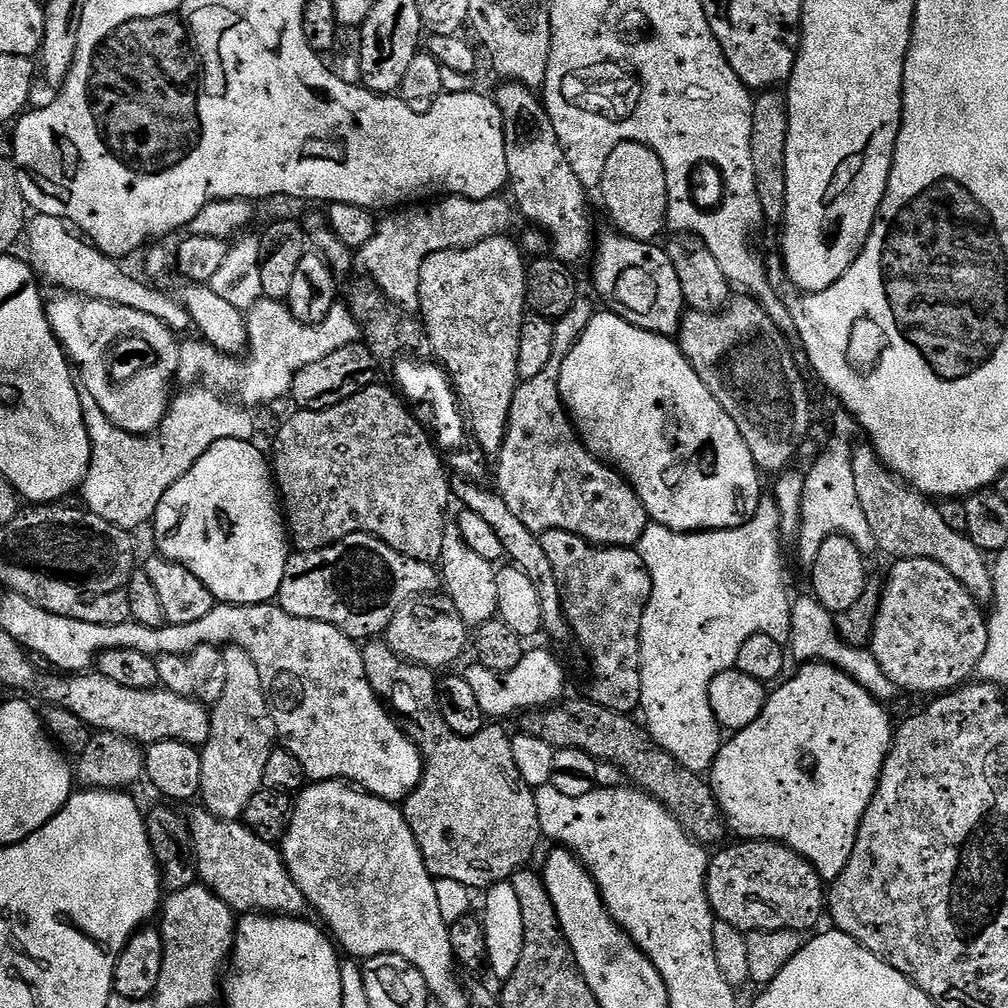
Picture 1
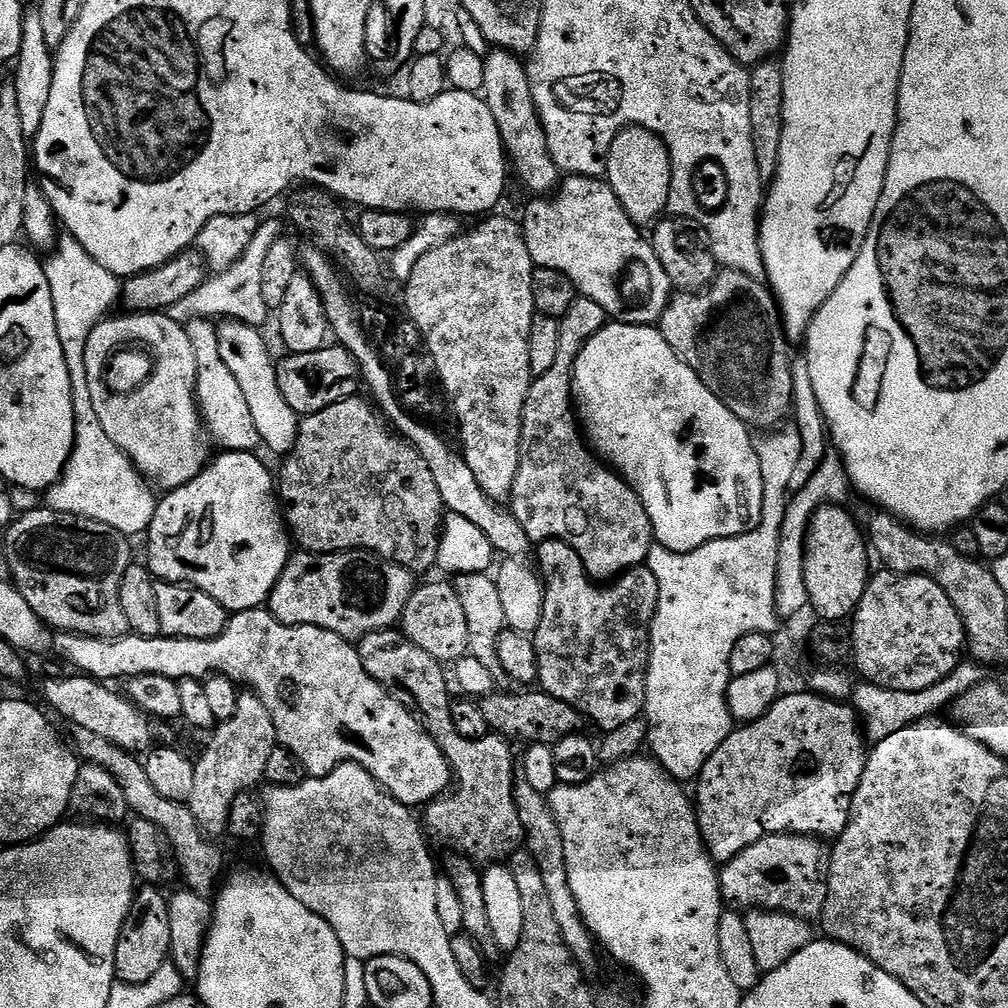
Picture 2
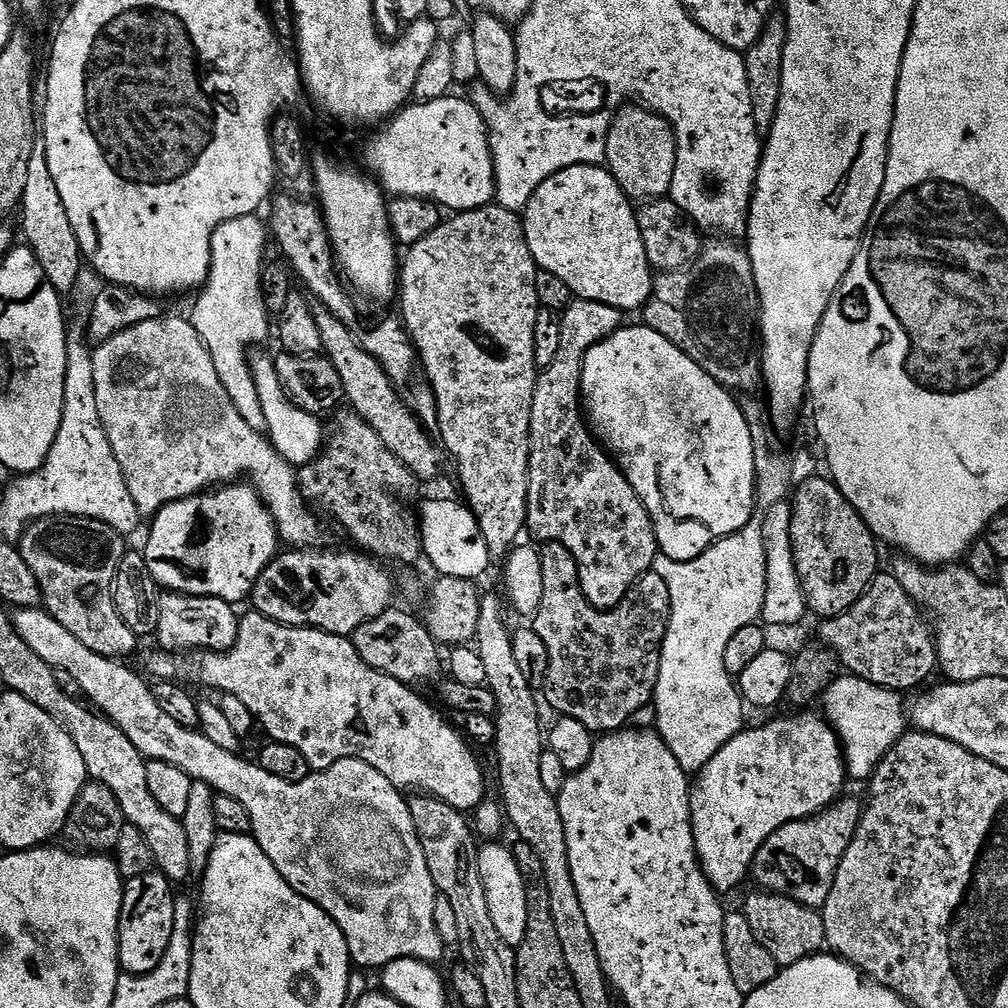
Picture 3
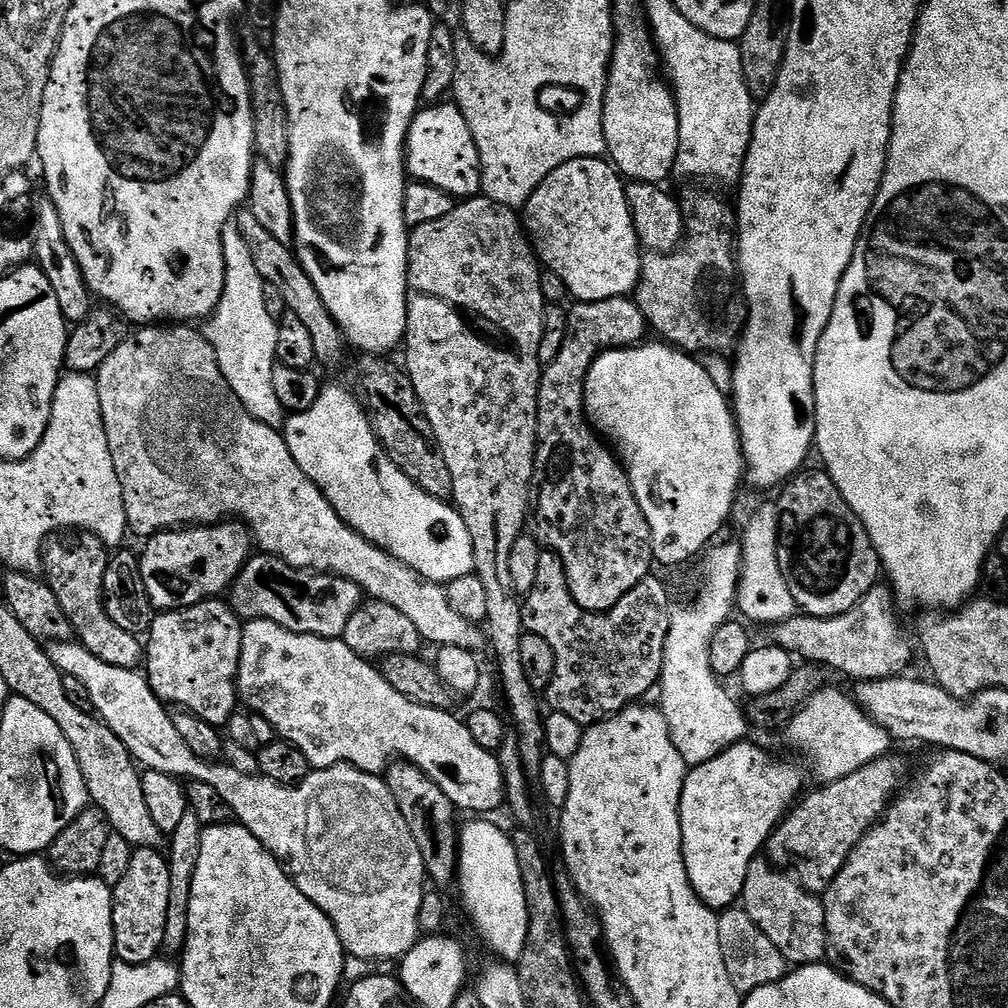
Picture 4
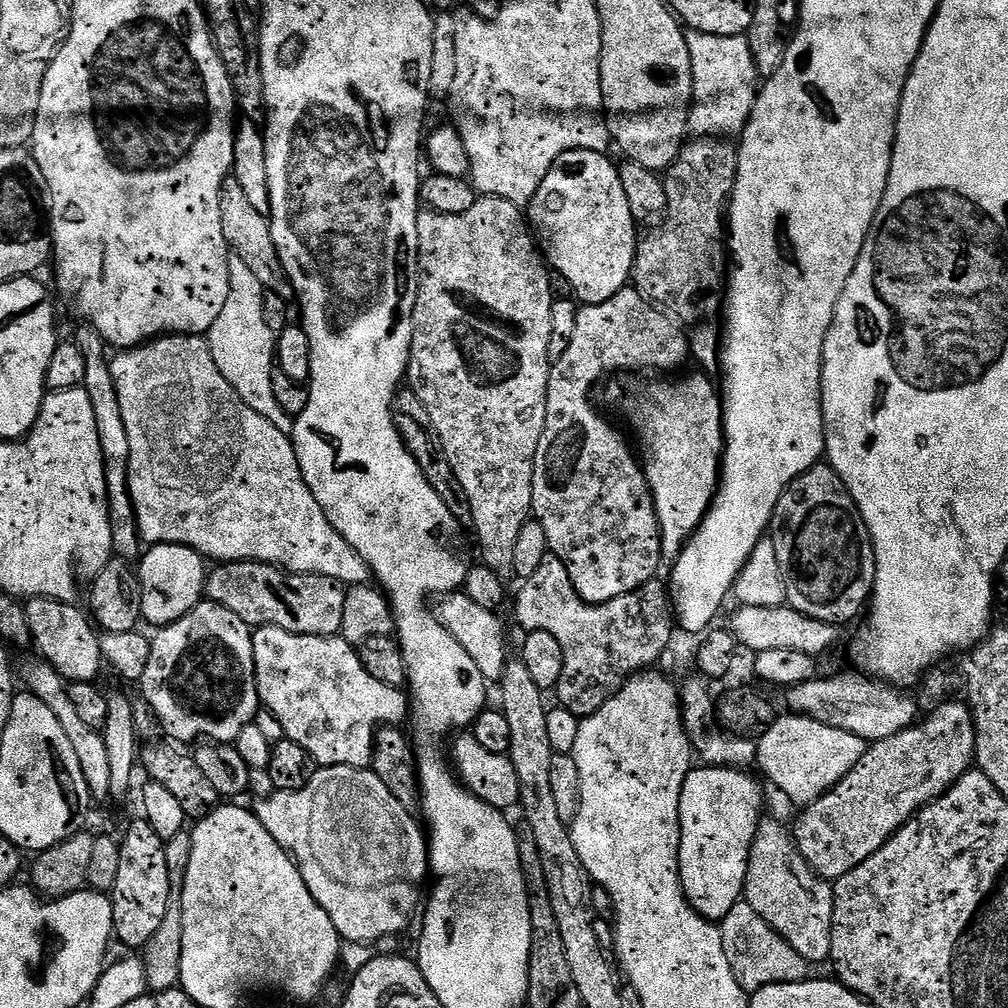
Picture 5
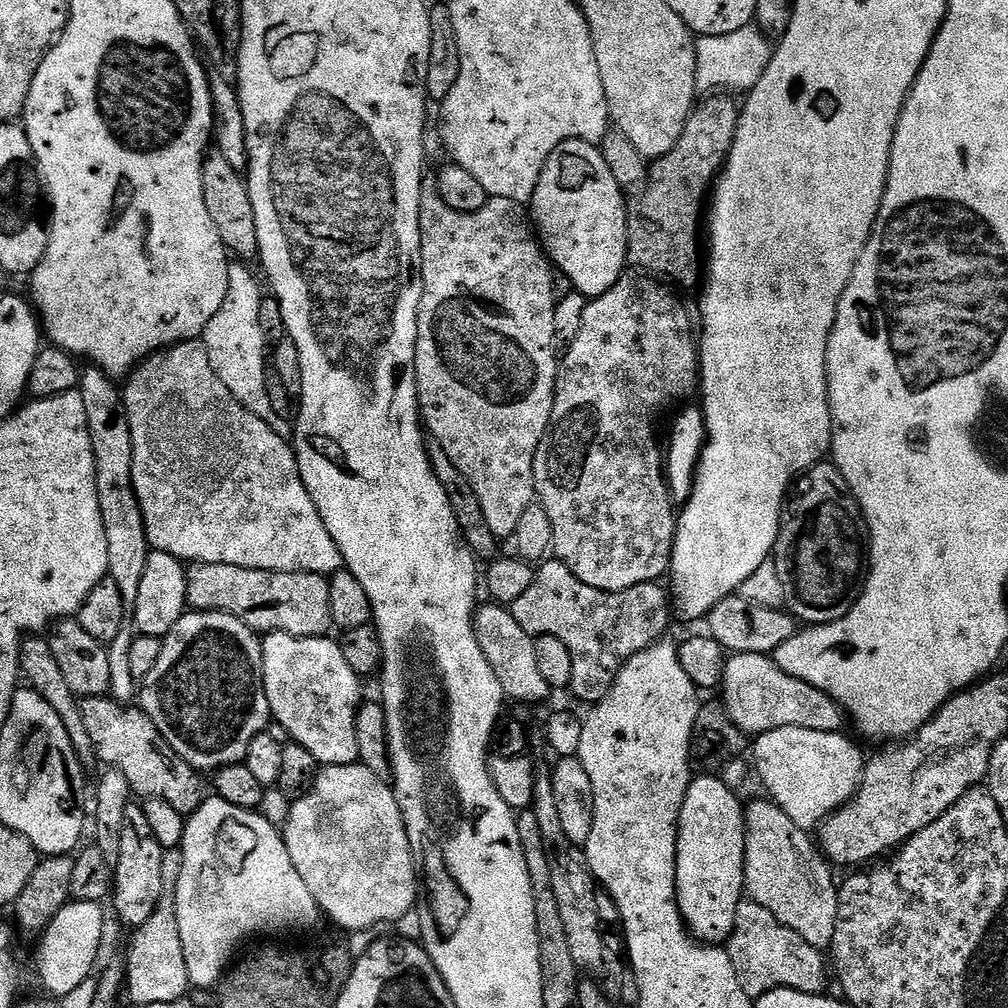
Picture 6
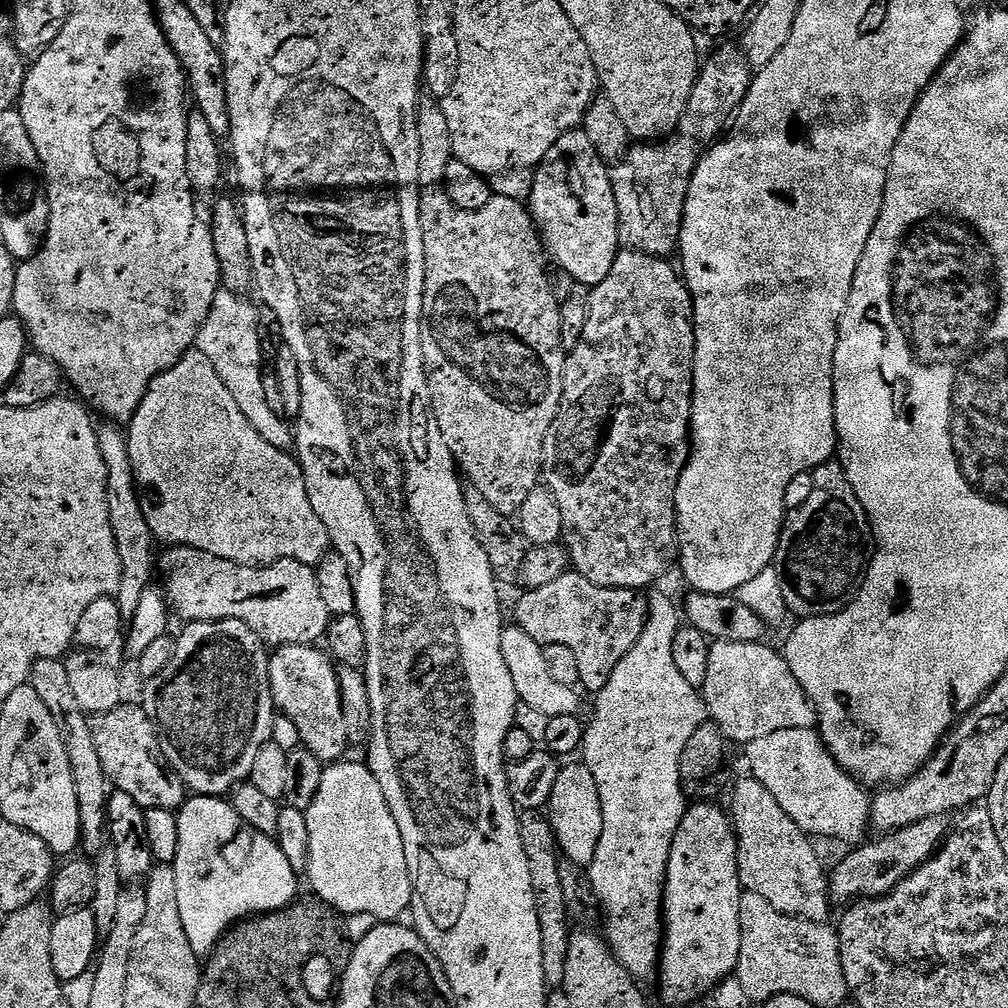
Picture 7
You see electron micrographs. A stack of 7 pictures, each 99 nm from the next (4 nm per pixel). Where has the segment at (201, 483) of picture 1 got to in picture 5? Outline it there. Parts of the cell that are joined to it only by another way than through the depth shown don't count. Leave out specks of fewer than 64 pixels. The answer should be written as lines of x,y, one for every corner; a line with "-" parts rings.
181,544
151,545
138,560
138,575
142,590
141,617
156,624
155,626
178,622
178,618
185,616
192,607
205,599
204,584
208,581
209,571
205,557
192,548

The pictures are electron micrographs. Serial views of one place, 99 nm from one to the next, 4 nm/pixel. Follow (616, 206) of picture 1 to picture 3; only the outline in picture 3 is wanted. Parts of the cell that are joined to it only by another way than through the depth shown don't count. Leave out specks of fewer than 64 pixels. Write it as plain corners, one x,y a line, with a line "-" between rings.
639,103
621,106
608,126
606,138
606,167
618,186
633,202
659,200
668,196
670,182
674,182
676,135
664,117
651,107
639,108

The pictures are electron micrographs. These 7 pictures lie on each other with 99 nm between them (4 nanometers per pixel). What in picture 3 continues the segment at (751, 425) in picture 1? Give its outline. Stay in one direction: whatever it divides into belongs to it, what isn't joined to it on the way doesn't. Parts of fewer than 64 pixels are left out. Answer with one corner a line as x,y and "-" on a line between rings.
728,238
712,239
716,240
707,241
689,267
660,272
653,279
652,296
642,309
643,323
694,358
729,392
752,392
762,384
760,357
752,349
760,323
754,270
747,247
739,248

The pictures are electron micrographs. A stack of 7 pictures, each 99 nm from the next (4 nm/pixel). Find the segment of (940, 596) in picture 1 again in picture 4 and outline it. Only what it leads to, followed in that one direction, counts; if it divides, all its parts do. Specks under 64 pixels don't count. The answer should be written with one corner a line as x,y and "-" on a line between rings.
878,582
876,585
872,587
865,596
858,602
858,606
854,606
850,609
846,614
842,614
841,616
831,616
830,618
818,618
817,616
806,616
803,614
797,614
790,617
788,620
782,622
781,624
771,625
770,632
772,632
772,640
771,643
775,645
775,647
781,648
782,650
786,650
793,657
799,658
801,661
810,663
810,664
818,664
823,666
825,669
831,670
833,668
836,672
841,672
844,676
849,676
852,679
852,682
863,682
866,680
885,680
886,678
890,678
891,676
902,676
905,675
909,671
908,667
912,664
912,644
914,648
914,640
908,637
908,632
904,629
904,624
900,621
900,616
896,613
896,604
898,605
897,597
894,595
891,587
887,583

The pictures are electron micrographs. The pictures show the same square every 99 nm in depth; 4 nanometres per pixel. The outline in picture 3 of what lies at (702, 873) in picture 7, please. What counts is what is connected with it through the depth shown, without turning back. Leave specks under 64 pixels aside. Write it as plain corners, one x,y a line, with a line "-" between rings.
800,710
795,714
797,716
784,716
781,720
772,720
769,724
762,725
761,728
745,727
730,742
726,742
726,746
722,746
722,750
718,750
718,754
714,754
714,758
710,758
710,762
706,762
703,770
695,773
694,779
691,781
690,818
696,843
696,859
700,861
704,877
710,881
717,893
732,892
744,879
746,881
749,879
752,859
756,857
756,852
762,846
762,842
766,842
766,838
770,838
770,834
774,834
774,830
786,826
792,820
804,820
808,816
816,815
823,808
828,808
836,803
838,797
843,793
840,791
844,788
844,780
846,781
846,769
844,767
844,750
840,746
839,736
836,735
835,730
823,715
817,714
815,716
812,710

